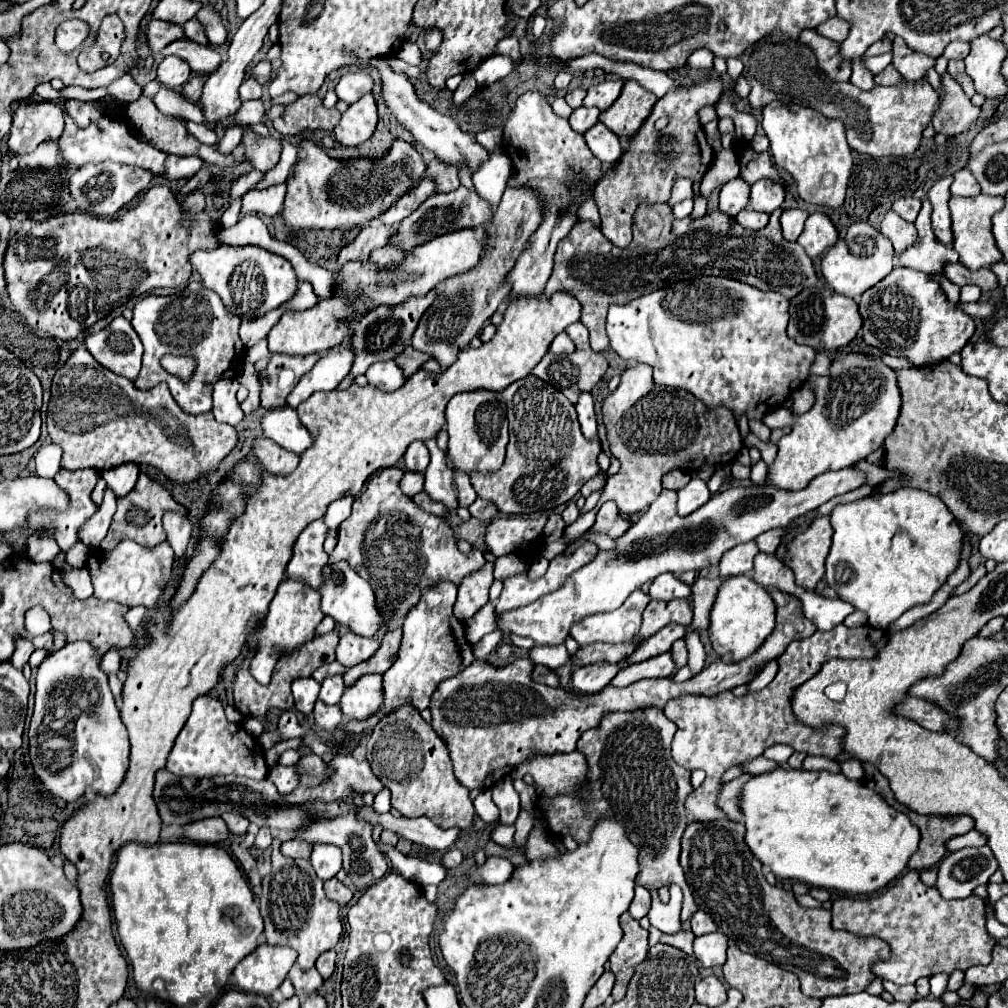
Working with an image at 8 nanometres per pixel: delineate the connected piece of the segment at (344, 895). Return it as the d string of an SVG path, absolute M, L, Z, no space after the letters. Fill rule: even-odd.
M333 877L333 879L327 879L327 881L325 881L325 895L327 895L331 901L339 903L339 905L347 905L347 903L351 901L351 897L353 897L353 891Z

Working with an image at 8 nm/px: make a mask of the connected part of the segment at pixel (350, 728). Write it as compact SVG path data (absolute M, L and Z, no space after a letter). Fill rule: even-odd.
M443 583L423 593L423 601L419 601L419 605L411 609L411 613L403 623L403 641L401 641L399 657L383 675L383 691L385 691L383 709L367 721L343 723L343 729L347 733L363 733L365 729L373 727L383 715L387 715L391 709L399 707L403 701L413 701L413 705L417 705L421 711L427 709L431 705L433 693L439 687L439 681L455 677L475 661L473 645L465 637L465 625L461 619L453 615L455 601L457 601L455 585Z

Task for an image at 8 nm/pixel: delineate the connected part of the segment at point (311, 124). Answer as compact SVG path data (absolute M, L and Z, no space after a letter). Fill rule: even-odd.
M315 93L299 97L299 101L287 105L285 113L275 119L275 129L281 135L299 135L305 129L333 131L339 123L341 113L337 109L327 109Z

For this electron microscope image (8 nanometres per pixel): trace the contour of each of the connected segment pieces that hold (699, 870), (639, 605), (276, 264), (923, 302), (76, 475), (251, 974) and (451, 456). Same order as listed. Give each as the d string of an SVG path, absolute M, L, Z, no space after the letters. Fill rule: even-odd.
M731 819L691 821L683 833L681 847L683 847L681 867L685 869L687 883L691 885L691 891L699 909L707 909L707 913L711 913L719 931L725 933L731 941L735 941L737 947L743 949L745 953L767 959L775 965L781 965L783 969L791 973L797 973L801 981L801 991L805 995L827 997L827 995L845 995L845 993L865 991L875 979L875 973L871 971L871 967L891 957L891 947L887 941L879 937L859 937L849 931L831 929L831 913L827 909L803 908L798 905L792 891L783 891L781 887L769 885L761 873L761 863L745 845L743 823L737 823Z
M637 589L619 609L591 615L583 619L579 625L573 625L571 637L581 645L589 645L595 641L609 645L635 643L647 603L649 595Z
M219 245L213 251L193 253L189 261L191 261L191 267L201 275L201 283L223 299L227 311L247 321L259 319L267 311L281 307L297 293L299 281L291 263L259 247Z
M895 267L885 279L881 279L877 285L873 285L871 289L867 289L861 295L859 313L863 317L863 341L867 345L879 347L887 355L907 357L907 359L913 361L915 367L923 367L923 365L947 359L951 353L961 351L963 345L975 333L973 319L969 315L965 315L963 311L955 309L947 301L945 293L943 293L943 289L939 287L937 281L929 279L929 275L925 275L921 271L907 269L907 267Z
M61 467L55 475L55 481L61 489L67 489L69 497L71 497L71 509L67 509L67 513L47 513L45 509L39 513L31 513L31 529L55 529L55 539L57 545L61 547L61 551L69 551L71 545L75 545L79 541L79 529L91 519L91 515L97 513L99 505L91 499L91 493L97 485L101 473L97 473L95 469L81 469L81 471L71 471Z
M261 943L235 967L233 979L241 991L269 997L283 983L295 961L295 949Z
M469 391L455 395L445 409L447 425L447 463L455 471L493 473L499 471L505 461L507 447L507 417L505 403L497 393L491 391Z

